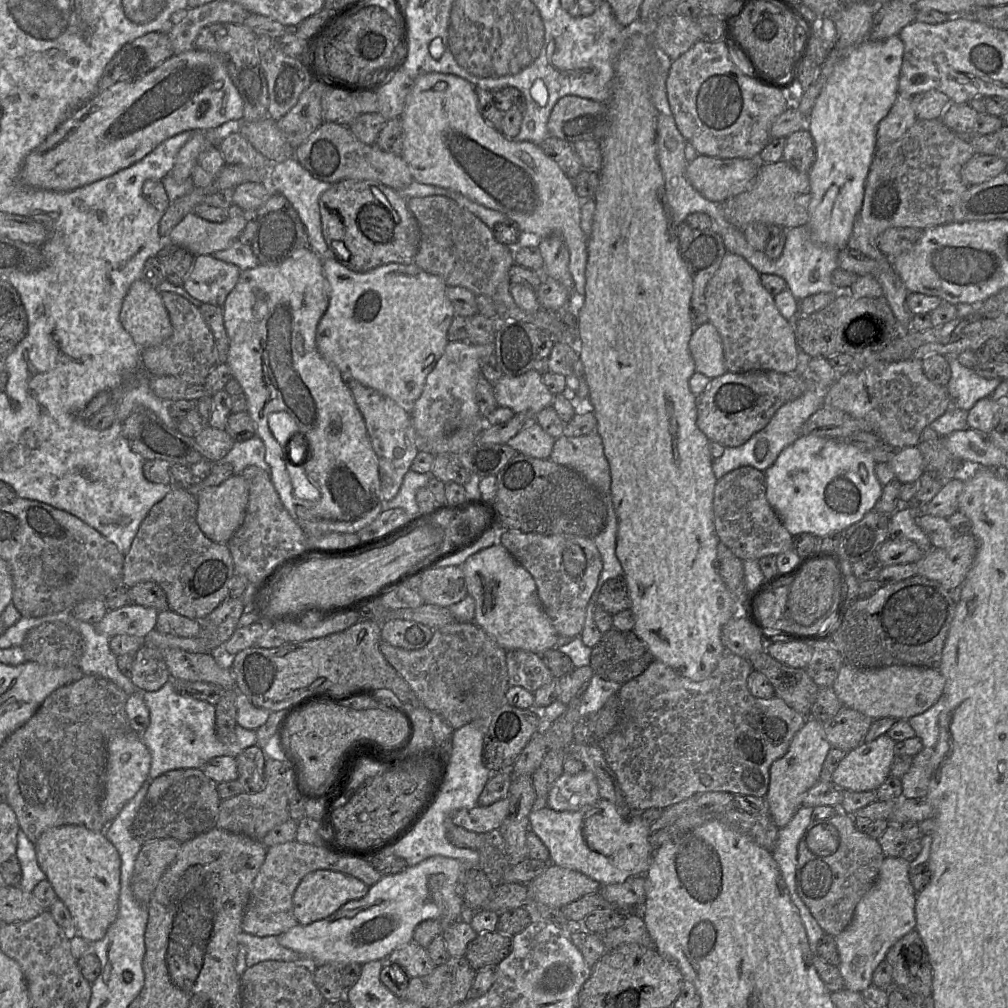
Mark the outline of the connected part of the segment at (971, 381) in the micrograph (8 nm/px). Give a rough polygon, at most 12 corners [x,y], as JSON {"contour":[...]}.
{"contour":[[944,355],[951,368],[950,405],[970,410],[1002,382],[963,366]]}

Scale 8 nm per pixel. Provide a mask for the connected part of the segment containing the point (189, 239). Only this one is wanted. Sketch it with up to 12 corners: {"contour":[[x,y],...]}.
{"contour":[[250,213],[215,223],[187,214],[168,242],[194,256],[229,248]]}

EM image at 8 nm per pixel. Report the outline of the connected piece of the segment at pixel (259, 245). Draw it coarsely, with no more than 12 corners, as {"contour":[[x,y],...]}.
{"contour":[[274,193],[255,211],[251,250],[277,265],[309,248],[289,201]]}

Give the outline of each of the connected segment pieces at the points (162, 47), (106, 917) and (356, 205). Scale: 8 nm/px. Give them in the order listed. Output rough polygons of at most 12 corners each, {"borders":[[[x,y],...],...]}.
{"borders":[[[166,32],[124,45],[97,92],[133,82],[173,55]],[[53,827],[35,852],[76,935],[118,914],[120,855],[104,832]],[[343,180],[318,204],[339,264],[413,263],[420,231],[401,193]]]}

